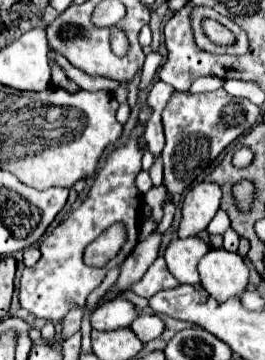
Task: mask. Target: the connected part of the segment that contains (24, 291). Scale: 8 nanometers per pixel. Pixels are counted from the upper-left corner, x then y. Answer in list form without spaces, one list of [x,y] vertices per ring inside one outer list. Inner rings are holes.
[[[143,105],[139,113],[139,125],[133,129],[129,141],[115,149],[103,163],[103,167],[97,173],[97,179],[89,191],[89,197],[81,203],[79,209],[75,209],[63,223],[59,223],[49,237],[41,239],[41,259],[33,265],[27,267],[21,275],[21,291],[19,291],[19,301],[21,307],[33,313],[35,317],[43,317],[47,321],[61,321],[73,307],[85,305],[87,295],[101,285],[105,273],[119,265],[131,249],[137,245],[137,231],[139,231],[139,221],[141,221],[141,193],[135,187],[135,177],[141,171],[141,157],[143,153],[139,151],[137,137],[145,127],[145,121],[149,119],[151,109]],[[123,221],[127,229],[127,241],[123,243],[121,251],[109,259],[103,267],[91,267],[83,261],[83,251],[85,247],[95,241],[109,225]]]

